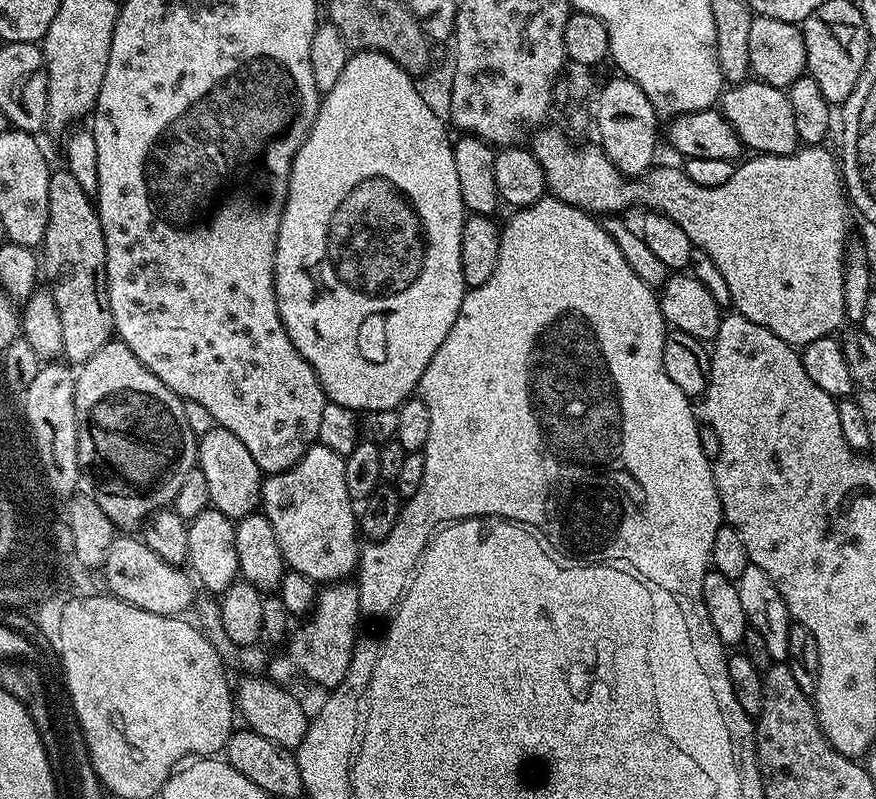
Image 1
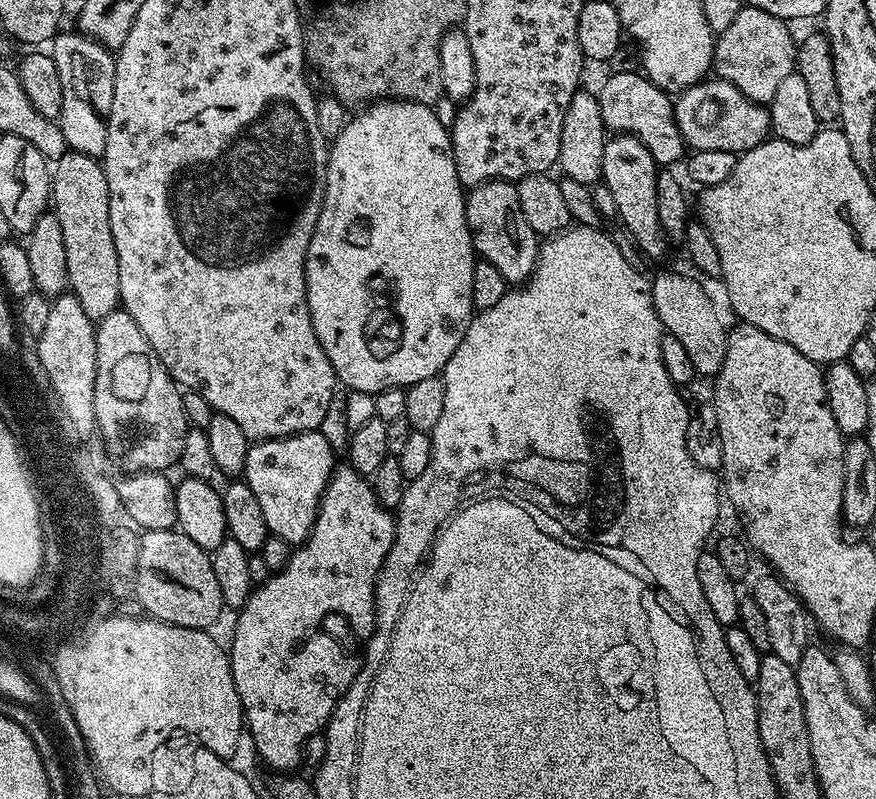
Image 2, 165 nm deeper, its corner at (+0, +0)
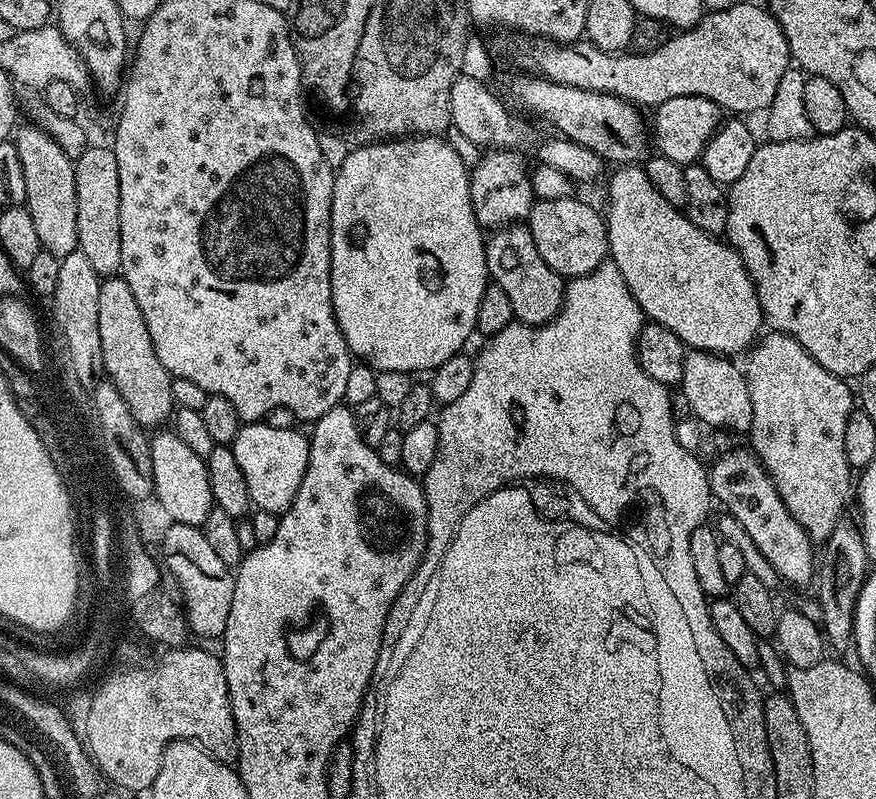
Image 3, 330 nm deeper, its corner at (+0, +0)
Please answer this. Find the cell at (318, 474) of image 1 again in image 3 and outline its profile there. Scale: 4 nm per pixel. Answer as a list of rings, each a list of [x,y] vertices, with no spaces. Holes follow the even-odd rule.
[[[248,422],[238,430],[231,442],[234,458],[246,477],[246,490],[250,490],[253,505],[262,511],[282,514],[294,502],[298,486],[308,465],[309,437],[292,428],[279,428],[272,422]]]

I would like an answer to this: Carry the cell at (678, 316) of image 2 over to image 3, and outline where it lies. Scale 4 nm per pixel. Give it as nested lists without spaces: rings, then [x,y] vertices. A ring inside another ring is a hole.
[[[691,349],[685,353],[683,378],[679,387],[691,409],[691,415],[705,427],[730,428],[745,433],[752,426],[753,406],[743,371],[740,366],[736,367],[733,364],[735,363],[729,357]]]

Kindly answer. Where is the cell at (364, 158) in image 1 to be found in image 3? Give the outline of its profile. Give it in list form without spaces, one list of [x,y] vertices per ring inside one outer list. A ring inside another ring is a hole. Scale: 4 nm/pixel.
[[[422,136],[415,138],[397,138],[383,142],[368,142],[363,146],[351,149],[340,168],[334,172],[334,190],[332,191],[332,209],[330,210],[330,294],[334,306],[334,318],[342,330],[342,338],[346,338],[346,346],[352,351],[357,361],[366,363],[377,372],[386,370],[402,370],[419,374],[431,373],[446,358],[454,358],[465,351],[464,343],[476,332],[478,318],[478,302],[482,302],[482,294],[490,283],[486,266],[485,233],[480,223],[474,218],[474,210],[470,202],[469,169],[464,169],[464,160],[440,136]]]

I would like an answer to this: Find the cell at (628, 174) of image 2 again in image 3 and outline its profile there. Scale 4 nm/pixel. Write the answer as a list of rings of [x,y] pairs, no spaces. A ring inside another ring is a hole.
[[[625,164],[613,172],[616,173],[608,180],[606,211],[610,260],[618,266],[620,276],[626,278],[626,286],[630,286],[630,294],[634,294],[645,317],[651,323],[666,326],[666,330],[674,330],[689,349],[729,358],[736,358],[739,352],[747,353],[761,335],[765,323],[756,287],[740,255],[720,236],[698,230],[687,214],[670,206],[670,202],[654,190],[654,182],[650,182],[643,167]]]

